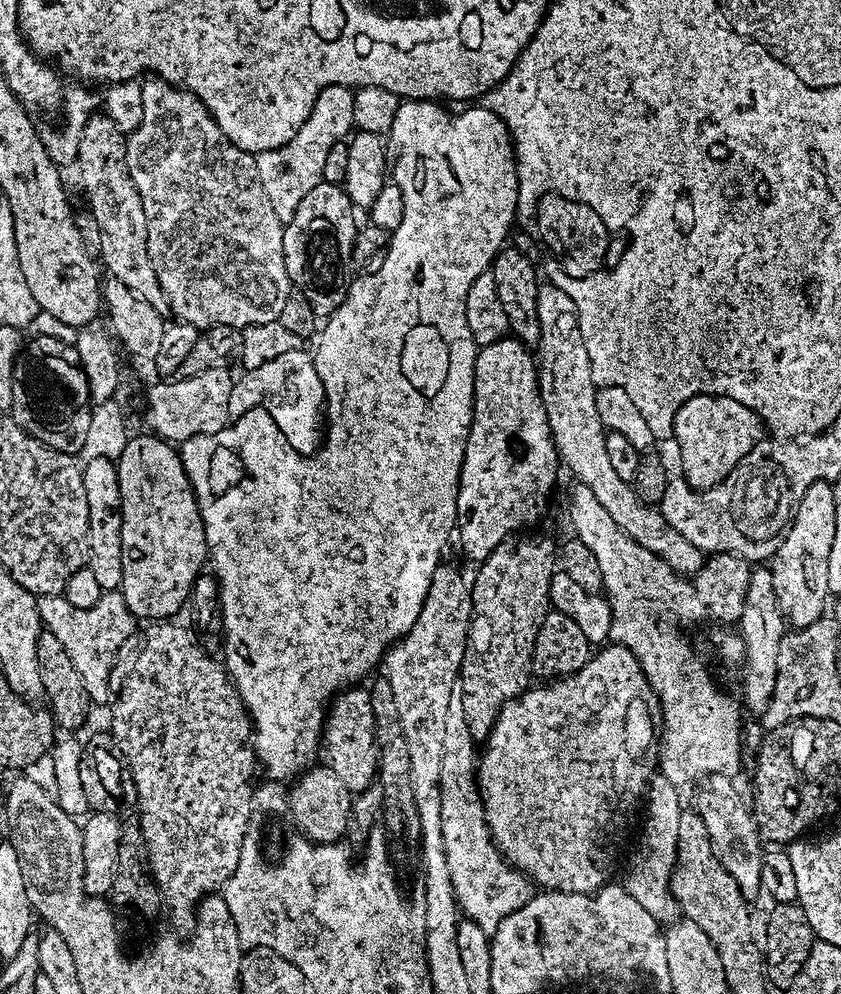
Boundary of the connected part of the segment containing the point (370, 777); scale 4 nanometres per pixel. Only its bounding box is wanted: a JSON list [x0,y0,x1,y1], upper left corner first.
[322,686,379,796]

